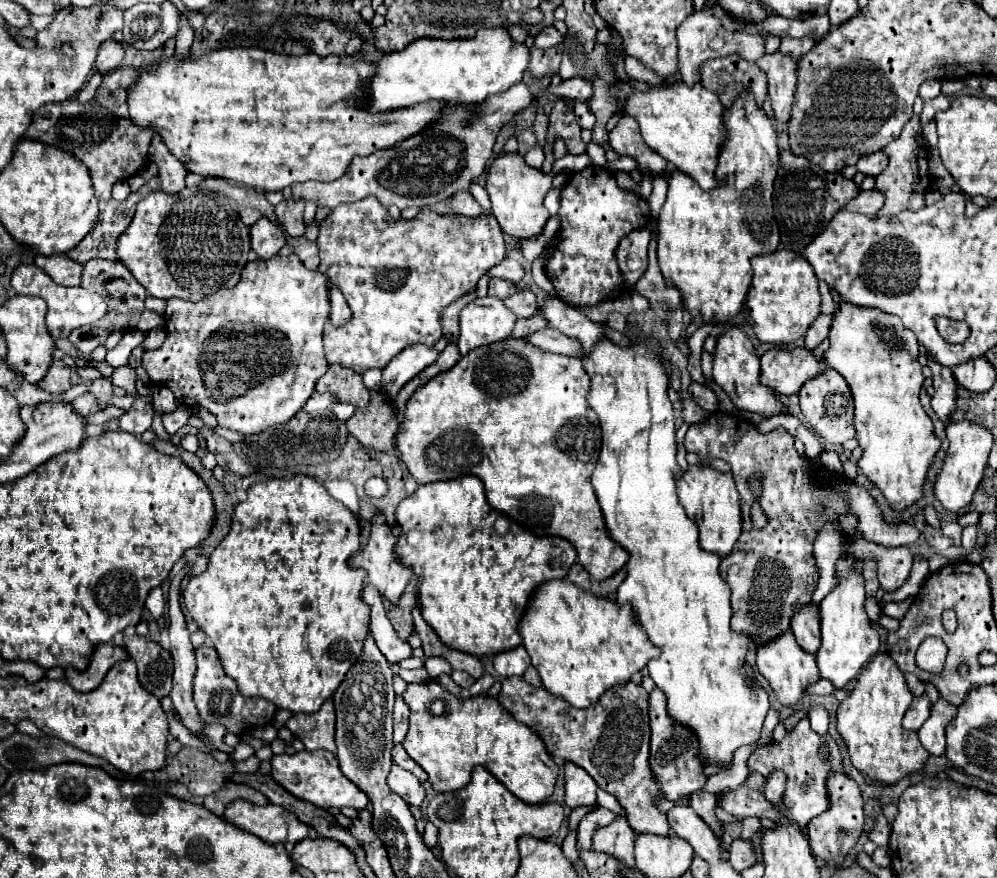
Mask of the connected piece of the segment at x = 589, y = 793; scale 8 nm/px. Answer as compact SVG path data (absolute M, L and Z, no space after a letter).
M566 762L564 774L566 774L564 804L570 810L580 808L580 806L594 806L598 784L588 776L588 772L584 772L580 766L576 766L572 762Z

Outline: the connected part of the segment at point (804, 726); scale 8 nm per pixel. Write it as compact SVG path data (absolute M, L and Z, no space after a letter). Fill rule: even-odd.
M802 718L798 724L800 726L786 732L784 740L774 742L774 744L766 744L766 746L754 750L748 758L748 768L760 772L762 776L768 776L768 772L772 772L774 768L780 768L786 772L788 782L786 782L786 792L784 792L784 804L788 804L788 816L792 816L796 822L800 822L800 828L806 828L806 824L812 818L820 816L822 812L826 812L830 808L830 796L828 796L828 788L826 788L828 772L830 770L844 772L844 766L842 766L840 746L836 744L836 740L830 734L826 734L826 736L816 734L810 728L808 718ZM824 742L830 748L830 760L822 760L818 756L818 748Z

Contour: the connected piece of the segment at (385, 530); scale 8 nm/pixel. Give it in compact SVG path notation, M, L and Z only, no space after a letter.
M376 512L374 518L370 520L370 536L368 536L368 544L358 550L354 556L348 558L348 564L352 568L364 568L368 572L368 582L382 594L386 596L390 602L396 602L400 598L400 594L404 592L406 584L412 578L412 570L404 568L404 564L400 562L398 554L396 554L396 542L398 538L392 532L392 526L386 522L382 512Z

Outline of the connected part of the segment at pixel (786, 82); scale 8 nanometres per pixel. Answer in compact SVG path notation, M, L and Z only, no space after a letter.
M778 52L766 54L756 62L768 76L768 94L772 98L774 118L780 122L790 120L794 94L796 94L796 78L798 78L798 60L792 56L780 56Z

